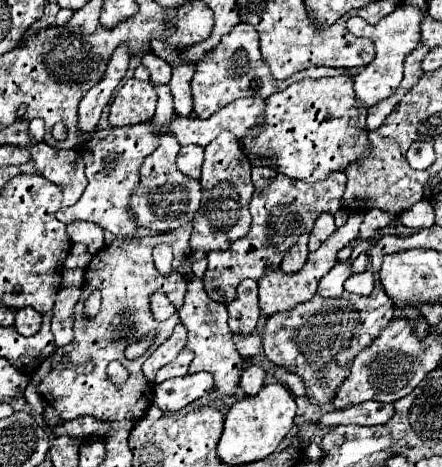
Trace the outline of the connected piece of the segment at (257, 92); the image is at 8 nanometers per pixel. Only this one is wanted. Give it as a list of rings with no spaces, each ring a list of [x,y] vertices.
[[[239,23],[235,25],[223,39],[221,43],[215,47],[215,51],[207,53],[197,65],[195,65],[195,75],[191,81],[191,95],[193,95],[193,107],[195,107],[195,115],[201,119],[211,117],[215,111],[219,111],[221,107],[233,103],[239,97],[261,97],[267,99],[269,95],[283,91],[287,85],[291,85],[293,81],[301,81],[305,77],[311,79],[321,79],[321,77],[329,77],[329,75],[345,75],[345,69],[333,69],[333,67],[309,67],[303,69],[295,75],[291,75],[285,81],[277,81],[267,63],[263,63],[261,51],[259,51],[259,35],[257,31],[247,25],[247,23]]]

